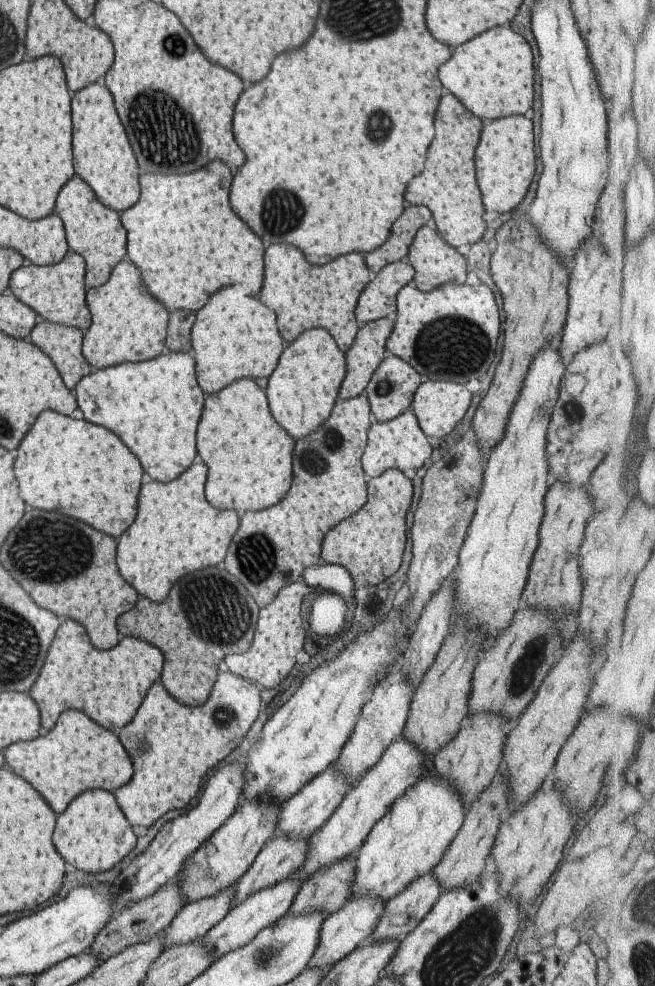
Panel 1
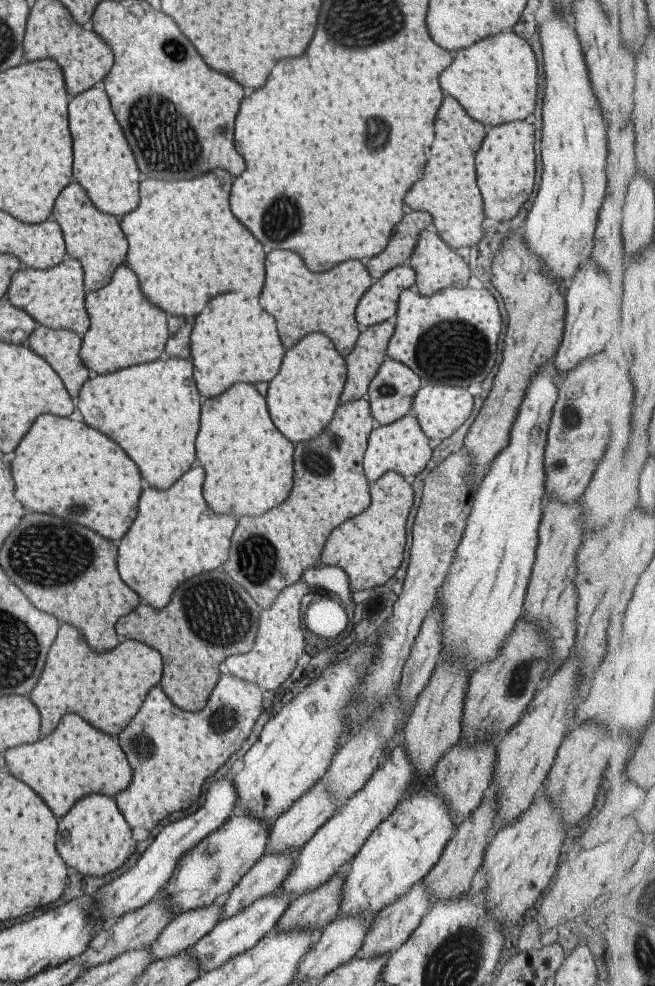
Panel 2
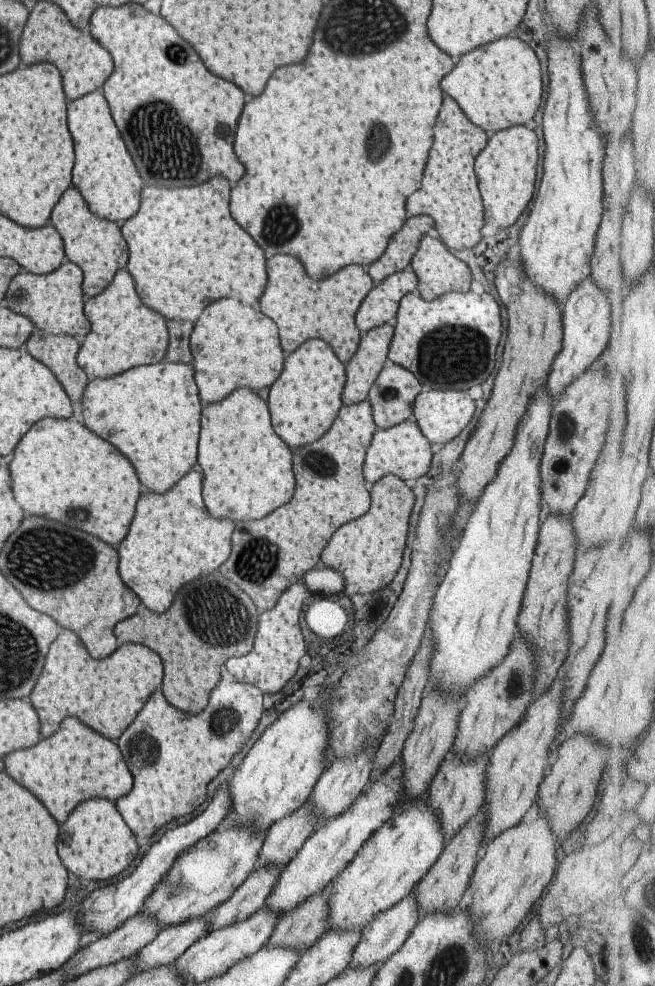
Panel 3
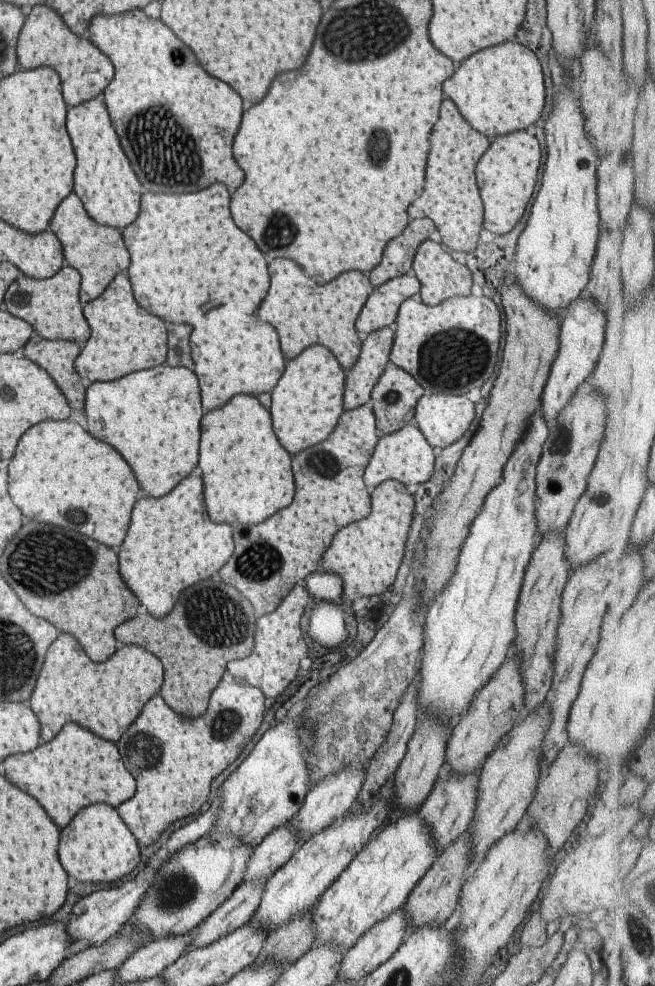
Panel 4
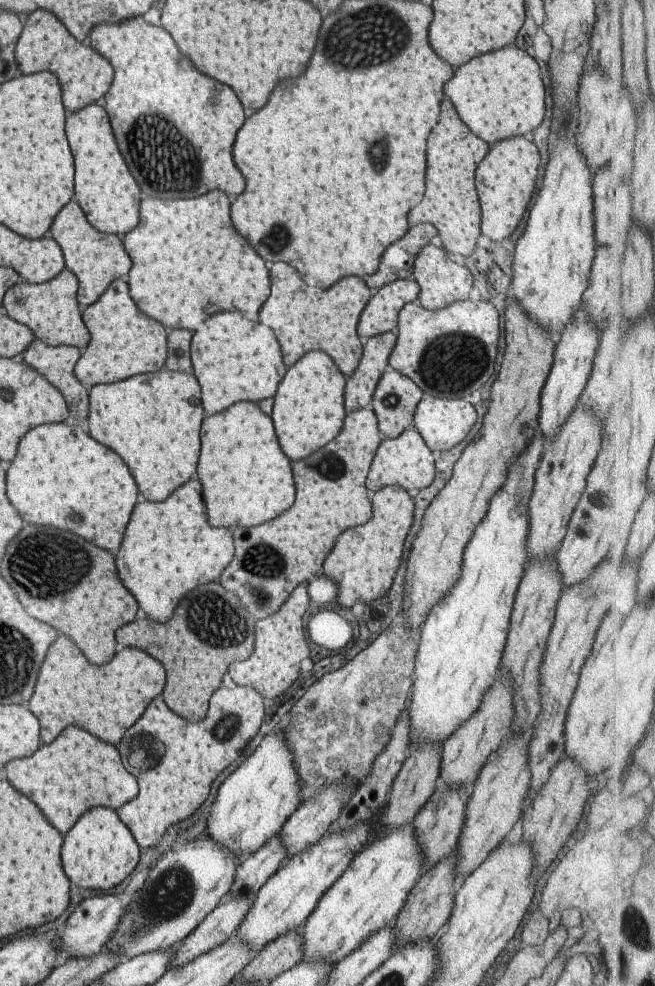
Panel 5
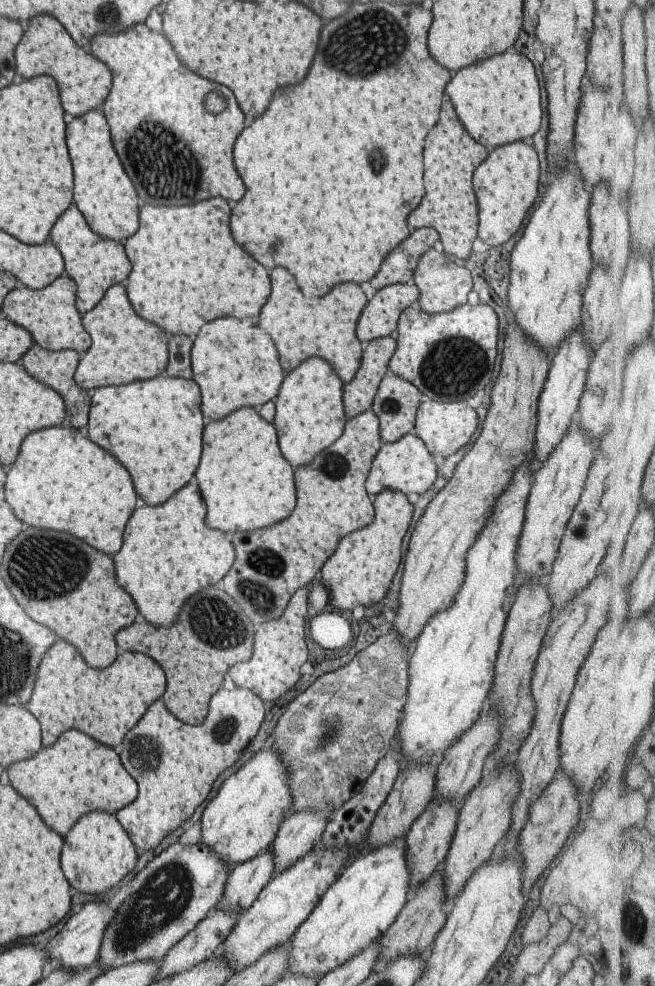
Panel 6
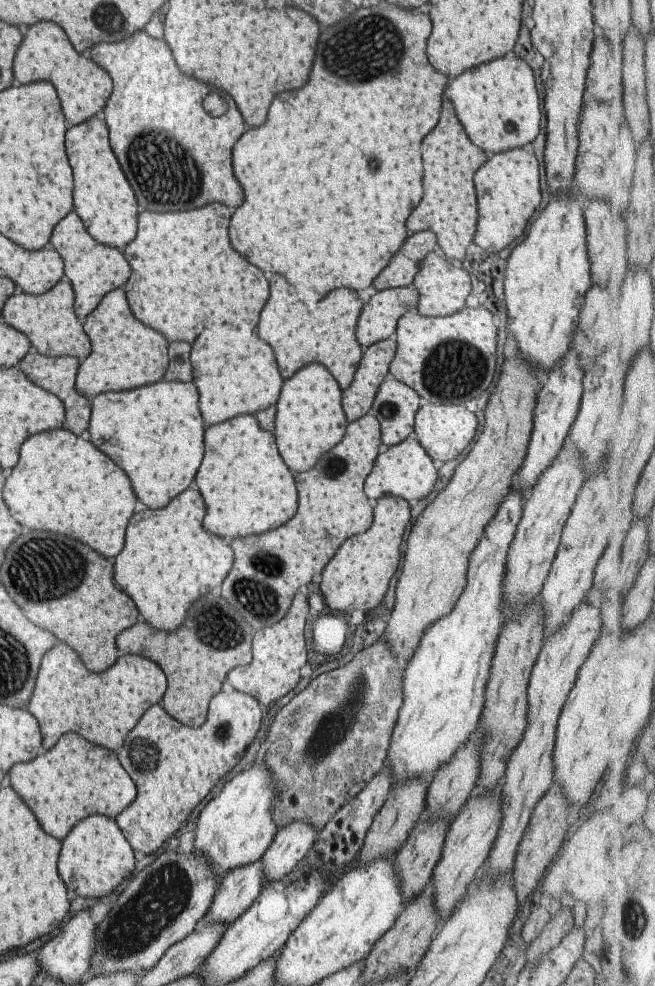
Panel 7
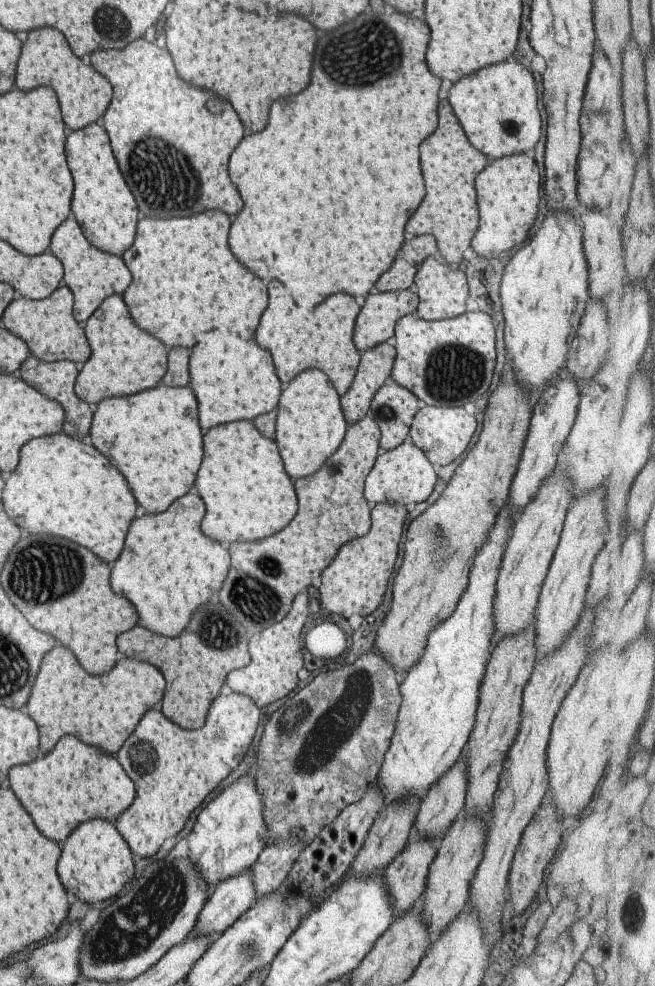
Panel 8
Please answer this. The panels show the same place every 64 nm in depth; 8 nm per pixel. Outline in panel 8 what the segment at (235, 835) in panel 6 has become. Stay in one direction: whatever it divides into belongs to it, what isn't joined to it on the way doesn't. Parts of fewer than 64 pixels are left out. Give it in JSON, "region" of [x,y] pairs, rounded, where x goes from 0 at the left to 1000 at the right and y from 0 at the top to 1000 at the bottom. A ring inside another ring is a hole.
{"region":[[[385,785],[359,791],[347,799],[340,799],[313,819],[301,826],[292,845],[285,848],[285,872],[295,882],[301,882],[304,890],[324,904],[331,895],[371,886],[406,859],[405,852],[412,852],[411,843],[402,832],[402,813],[398,805],[389,799]]]}

